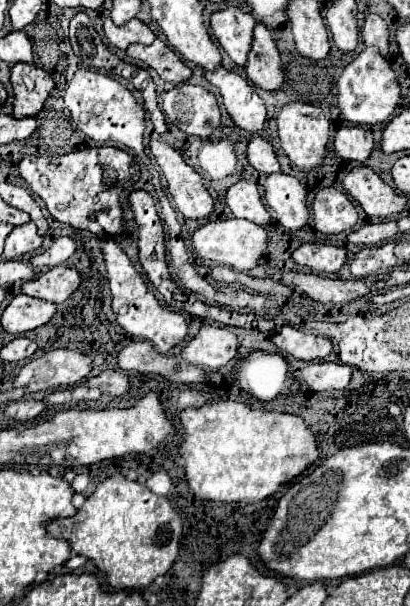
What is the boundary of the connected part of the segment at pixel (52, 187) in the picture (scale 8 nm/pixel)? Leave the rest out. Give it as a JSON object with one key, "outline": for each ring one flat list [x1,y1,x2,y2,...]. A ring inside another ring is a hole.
{"outline":[[85,148,57,158,25,156,19,164,21,178,31,186,31,190,45,202,49,214,63,224,69,224,79,230,87,230,95,236,119,236,125,232,123,208,119,204,119,194,127,184,129,186,139,178,137,160,119,148],[103,166,111,166,119,178,113,188,105,188,101,182]]}

